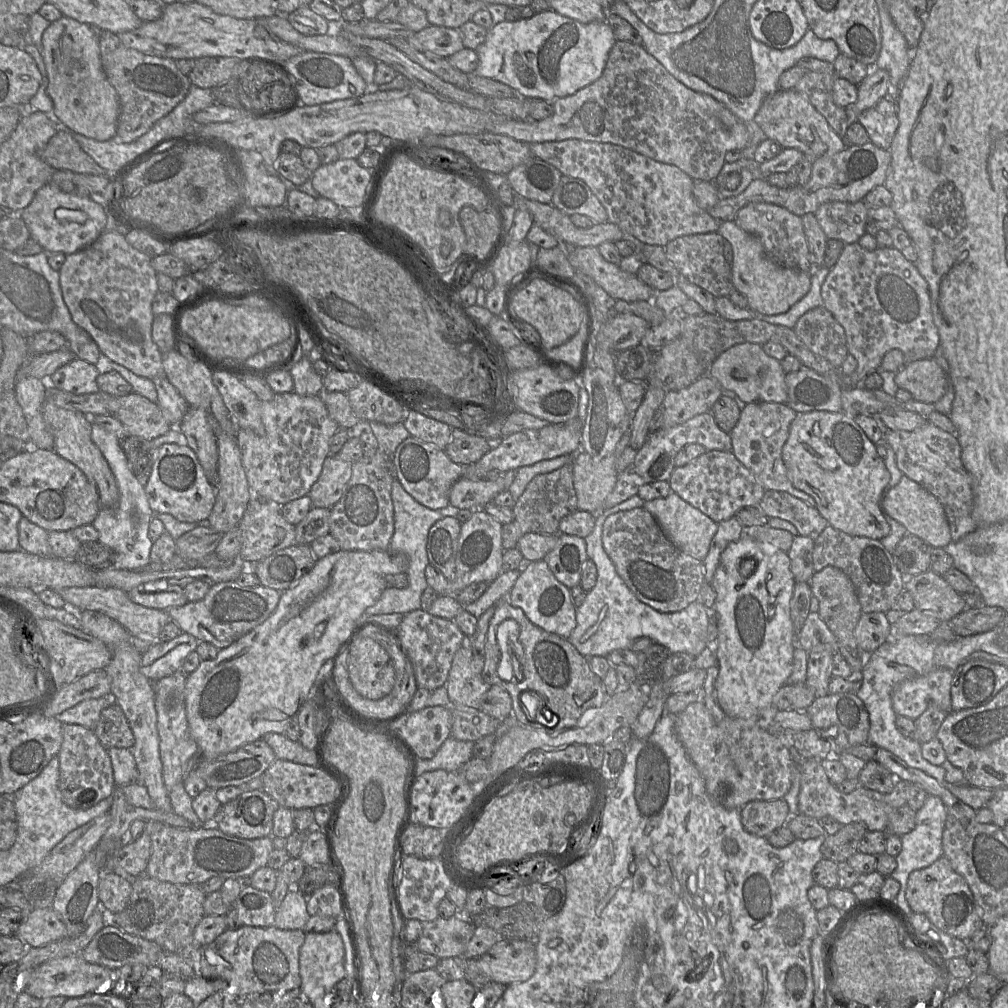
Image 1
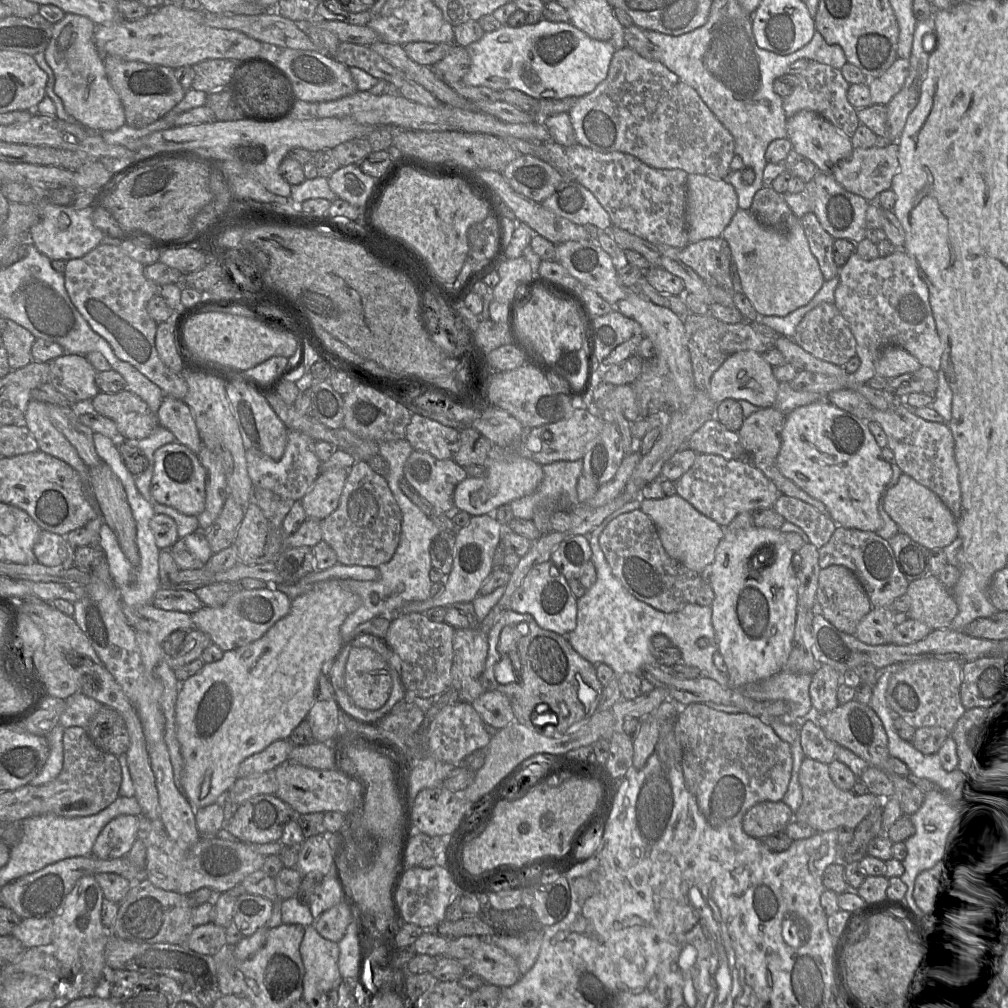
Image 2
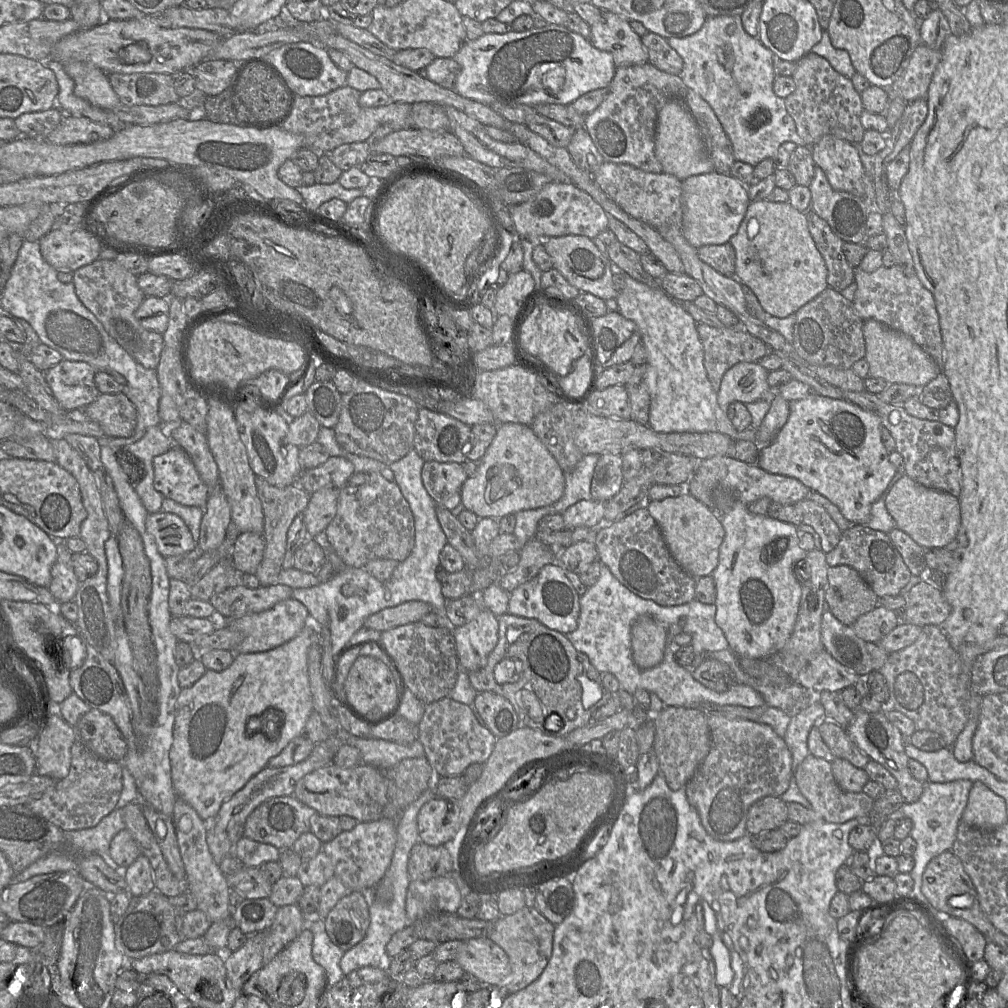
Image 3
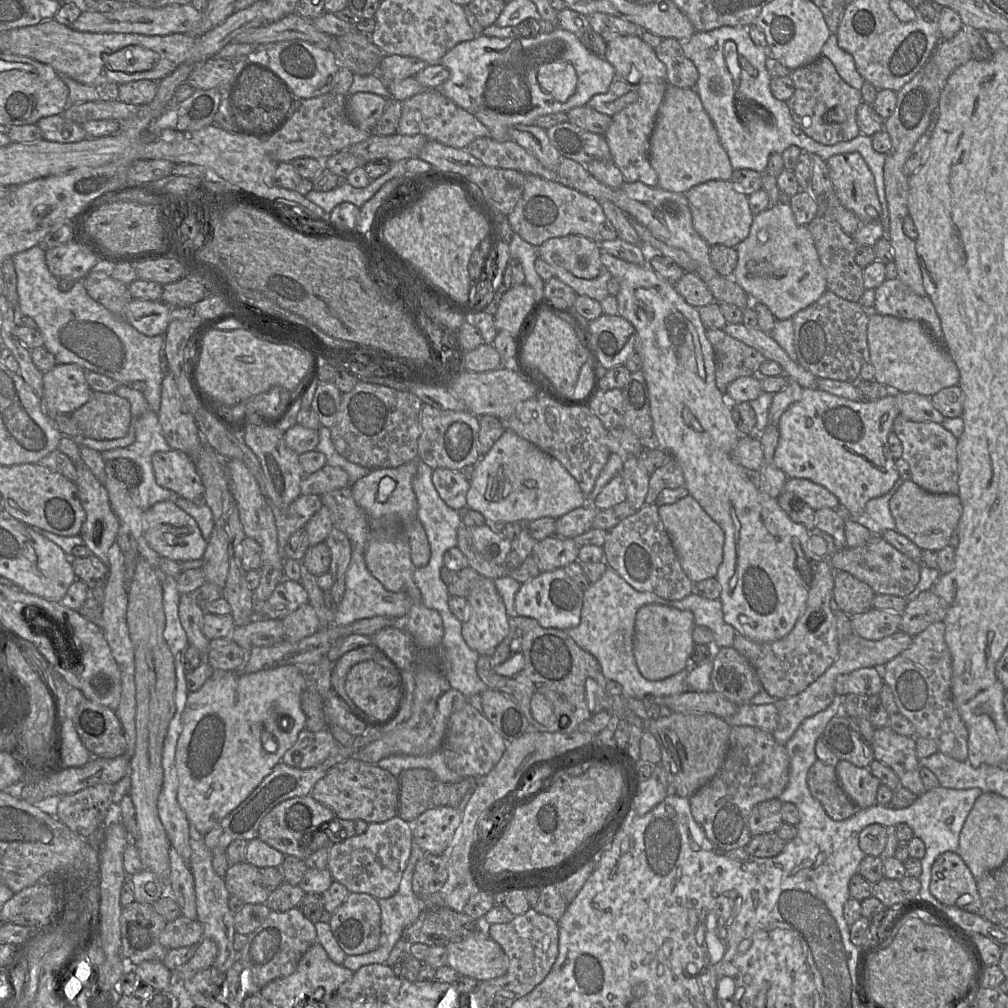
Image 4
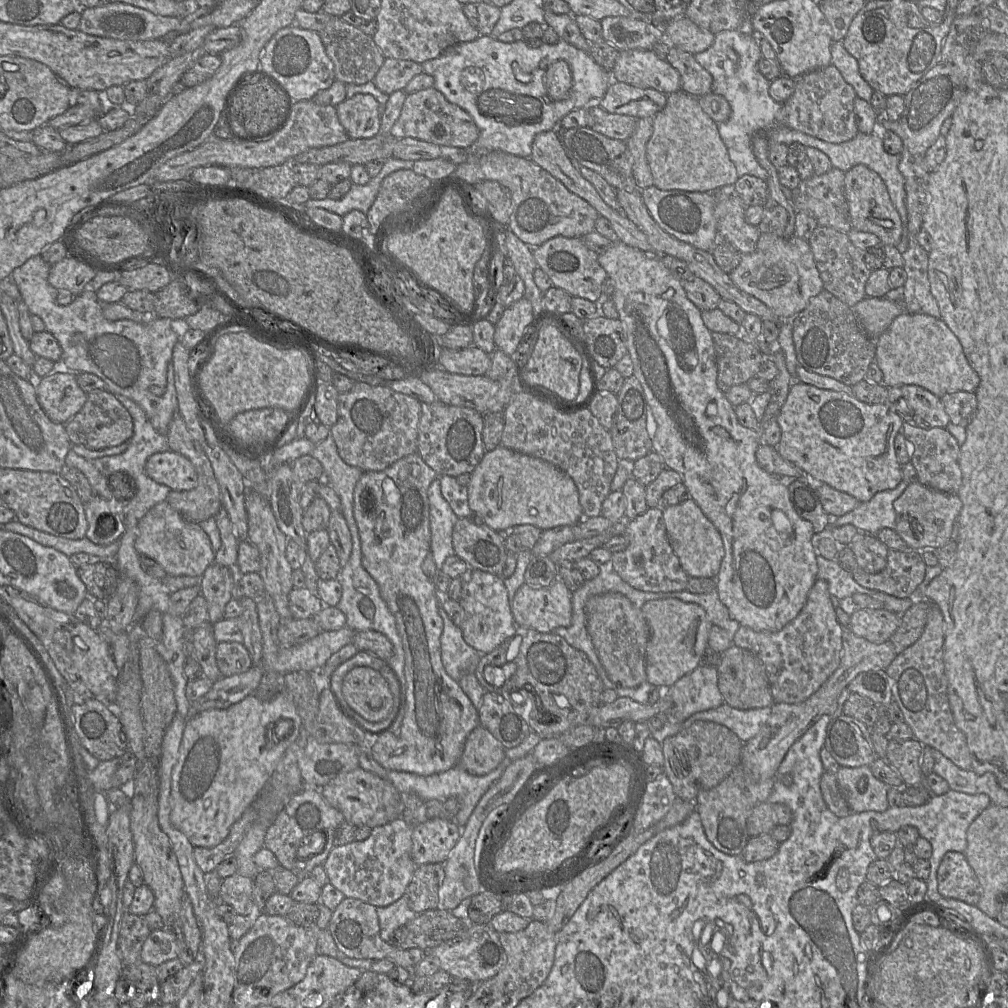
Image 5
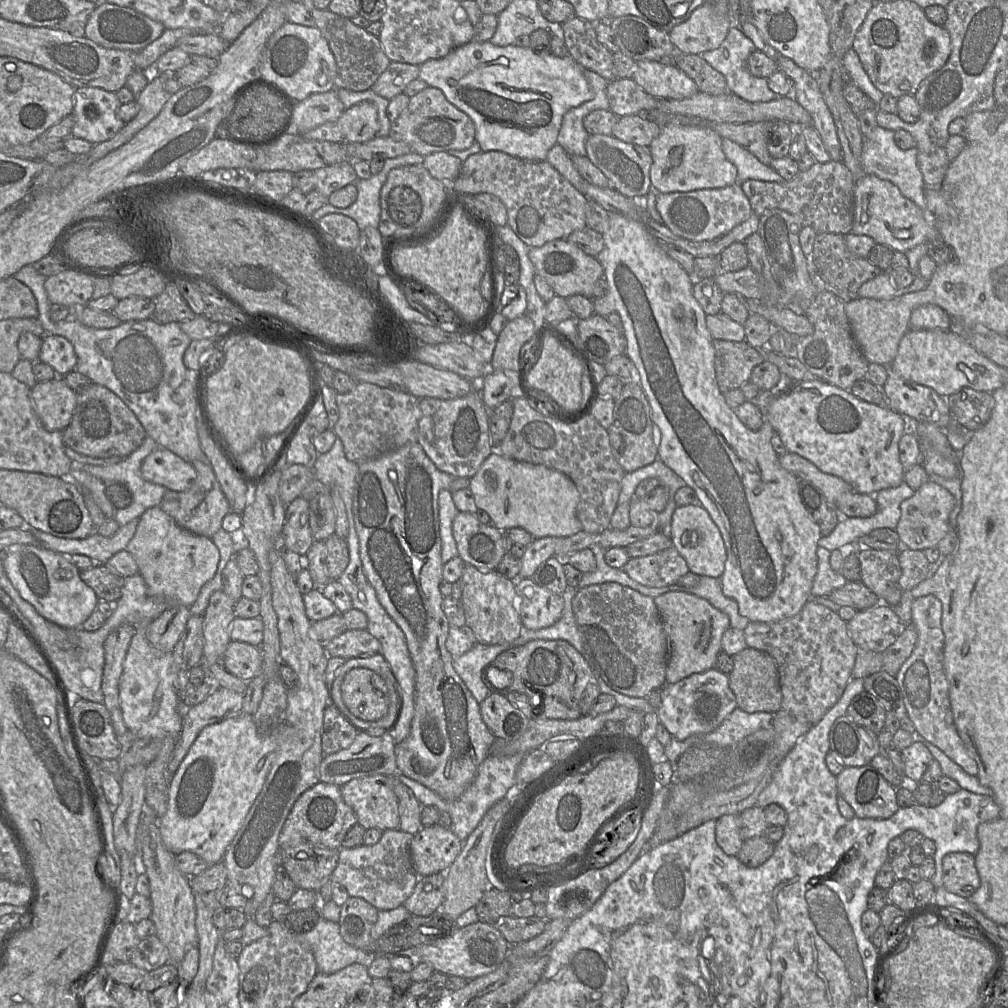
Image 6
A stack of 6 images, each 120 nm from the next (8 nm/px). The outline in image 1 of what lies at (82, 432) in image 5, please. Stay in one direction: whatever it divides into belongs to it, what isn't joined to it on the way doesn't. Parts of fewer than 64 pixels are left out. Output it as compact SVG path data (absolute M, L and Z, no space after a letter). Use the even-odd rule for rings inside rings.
M134 391L119 397L115 417L124 425L129 435L146 440L165 434L172 426L157 402Z

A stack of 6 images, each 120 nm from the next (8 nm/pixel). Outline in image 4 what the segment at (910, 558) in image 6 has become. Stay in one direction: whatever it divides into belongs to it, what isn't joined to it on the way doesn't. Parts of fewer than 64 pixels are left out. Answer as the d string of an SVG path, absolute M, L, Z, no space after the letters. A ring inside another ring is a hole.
M874 535L865 545L844 547L829 556L835 571L846 571L868 584L875 594L895 595L906 598L920 579L922 564L917 563L888 543L882 535Z

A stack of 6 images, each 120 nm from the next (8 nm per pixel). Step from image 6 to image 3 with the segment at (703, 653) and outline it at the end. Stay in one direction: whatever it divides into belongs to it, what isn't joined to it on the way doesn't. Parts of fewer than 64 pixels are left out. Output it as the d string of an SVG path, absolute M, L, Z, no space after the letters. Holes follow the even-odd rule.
M649 615L639 616L632 625L632 657L642 669L659 665L669 644L669 633L665 626Z

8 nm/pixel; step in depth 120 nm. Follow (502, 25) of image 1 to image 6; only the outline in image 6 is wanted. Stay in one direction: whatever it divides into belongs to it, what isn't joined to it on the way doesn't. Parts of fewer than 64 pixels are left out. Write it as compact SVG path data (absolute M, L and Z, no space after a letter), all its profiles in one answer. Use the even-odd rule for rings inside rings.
M471 41L443 58L428 60L419 67L418 78L431 87L439 88L450 103L470 117L475 125L475 140L482 151L501 151L526 161L546 161L548 151L557 143L565 113L594 97L583 74L584 68L570 55L539 54L530 47Z

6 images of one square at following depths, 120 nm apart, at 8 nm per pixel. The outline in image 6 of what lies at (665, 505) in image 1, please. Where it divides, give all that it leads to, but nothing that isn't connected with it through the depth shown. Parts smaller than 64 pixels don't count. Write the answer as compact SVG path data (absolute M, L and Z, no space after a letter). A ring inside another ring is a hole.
M692 503L677 507L673 513L667 533L673 546L685 559L689 570L693 574L713 578L722 576L727 558L725 544L717 525L702 506Z

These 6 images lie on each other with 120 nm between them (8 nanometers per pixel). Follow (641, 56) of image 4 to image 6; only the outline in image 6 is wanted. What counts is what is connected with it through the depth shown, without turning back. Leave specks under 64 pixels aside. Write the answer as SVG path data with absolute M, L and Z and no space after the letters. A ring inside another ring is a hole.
M655 60L636 61L636 69L631 78L658 99L684 99L699 92L695 82L677 66L663 65Z

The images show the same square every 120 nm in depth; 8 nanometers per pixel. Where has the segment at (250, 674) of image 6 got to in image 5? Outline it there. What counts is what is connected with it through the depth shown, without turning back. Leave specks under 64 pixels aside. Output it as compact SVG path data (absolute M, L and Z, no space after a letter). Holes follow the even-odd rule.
M219 642L216 663L223 676L244 673L253 665L248 650L244 644L238 642Z

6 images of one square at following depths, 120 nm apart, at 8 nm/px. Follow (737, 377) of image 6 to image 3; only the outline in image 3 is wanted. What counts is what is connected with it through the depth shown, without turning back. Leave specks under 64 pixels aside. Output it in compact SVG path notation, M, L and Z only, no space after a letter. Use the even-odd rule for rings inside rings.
M698 323L697 332L704 350L704 367L715 392L719 391L723 375L732 366L739 362L758 362L772 351L761 339L749 334L742 327L716 328Z

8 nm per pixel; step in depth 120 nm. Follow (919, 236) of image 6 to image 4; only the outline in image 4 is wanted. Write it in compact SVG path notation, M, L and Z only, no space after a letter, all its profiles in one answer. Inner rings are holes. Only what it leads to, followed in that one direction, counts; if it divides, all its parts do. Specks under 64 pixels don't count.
M857 152L837 154L826 163L841 204L853 212L862 224L880 221L882 207L874 176L862 156Z

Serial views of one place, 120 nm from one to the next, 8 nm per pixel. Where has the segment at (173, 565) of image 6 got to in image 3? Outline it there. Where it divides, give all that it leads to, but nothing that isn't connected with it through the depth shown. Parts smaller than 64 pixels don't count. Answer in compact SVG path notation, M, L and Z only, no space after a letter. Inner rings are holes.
M159 511L148 514L146 529L164 558L185 555L198 546L185 522L172 513Z

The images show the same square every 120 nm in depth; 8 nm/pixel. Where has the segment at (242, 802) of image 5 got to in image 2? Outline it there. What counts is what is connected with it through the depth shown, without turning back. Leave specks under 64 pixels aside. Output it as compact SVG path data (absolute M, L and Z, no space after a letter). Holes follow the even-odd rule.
M330 579L315 583L309 591L292 600L289 613L276 622L261 638L234 650L224 652L222 659L217 662L204 663L203 668L197 674L180 683L175 707L176 733L184 761L181 782L192 807L199 809L216 803L222 794L228 793L238 779L238 768L243 760L261 752L274 741L289 739L291 732L302 720L306 719L313 704L313 695L318 678L322 674L322 668L326 662L333 660L343 643L340 635L341 625L347 616L357 610L360 605L360 597L342 587L340 580Z

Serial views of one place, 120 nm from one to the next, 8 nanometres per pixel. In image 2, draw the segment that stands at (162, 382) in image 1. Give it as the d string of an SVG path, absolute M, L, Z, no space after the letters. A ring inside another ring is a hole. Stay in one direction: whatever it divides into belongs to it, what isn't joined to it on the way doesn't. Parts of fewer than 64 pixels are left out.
M164 396L157 416L160 426L170 430L177 442L198 455L202 440L191 409L183 400Z

